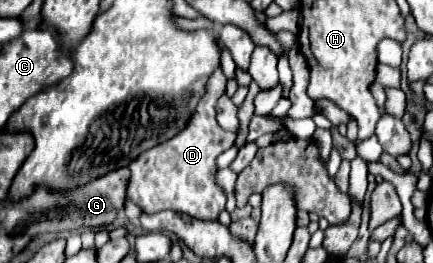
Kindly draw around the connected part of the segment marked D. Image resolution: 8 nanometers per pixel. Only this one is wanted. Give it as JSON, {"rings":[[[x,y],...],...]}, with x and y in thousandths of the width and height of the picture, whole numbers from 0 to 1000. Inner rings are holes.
{"rings":[[[503,259],[485,289],[476,357],[462,380],[434,479],[397,532],[328,578],[314,608],[300,616],[296,639],[305,669],[296,700],[296,753],[323,783],[328,806],[356,814],[374,798],[402,798],[457,837],[503,837],[503,814],[522,776],[522,730],[499,700],[499,601],[545,532],[540,502],[513,494],[499,464],[499,395],[517,350],[522,297],[513,281],[513,259]]]}

